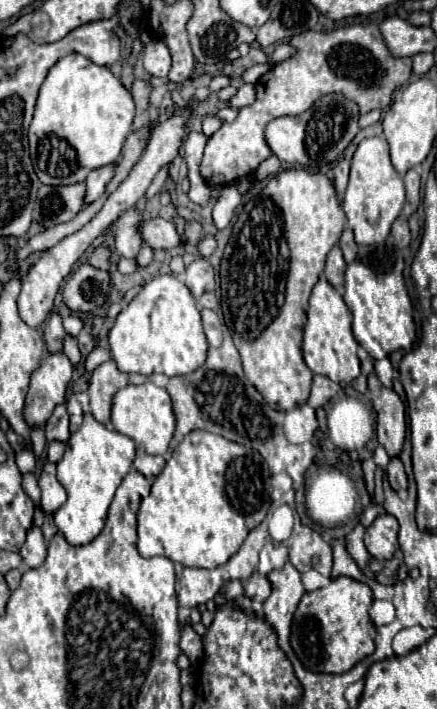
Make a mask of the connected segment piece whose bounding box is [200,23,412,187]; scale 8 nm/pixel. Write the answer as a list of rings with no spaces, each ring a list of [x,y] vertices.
[[[350,25],[328,33],[300,33],[290,39],[296,53],[274,65],[256,83],[256,101],[242,107],[238,119],[224,123],[206,143],[200,163],[200,175],[212,187],[234,185],[238,179],[256,171],[256,167],[272,155],[264,139],[264,129],[270,119],[284,115],[300,115],[324,93],[344,93],[350,101],[360,105],[362,113],[372,109],[386,109],[398,87],[406,85],[412,75],[412,59],[396,59],[382,41],[378,25]]]

